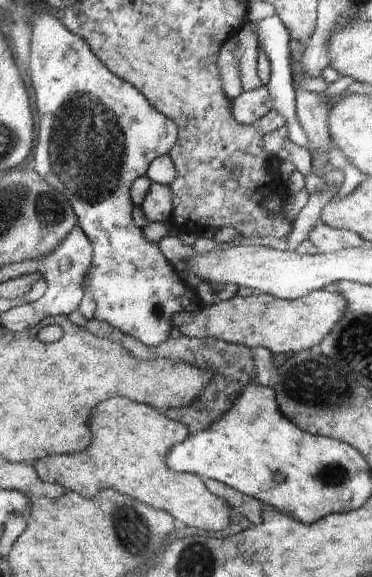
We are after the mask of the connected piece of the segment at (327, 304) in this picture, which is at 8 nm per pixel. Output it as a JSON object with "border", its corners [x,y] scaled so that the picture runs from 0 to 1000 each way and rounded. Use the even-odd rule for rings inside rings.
{"border":[[[844,503],[815,516],[761,520],[712,508],[675,515],[629,513],[594,520],[524,542],[476,542],[465,567],[508,586],[570,586],[616,596],[651,596],[664,603],[715,603],[750,622],[809,607],[836,607],[917,553],[935,525],[911,508]]]}

